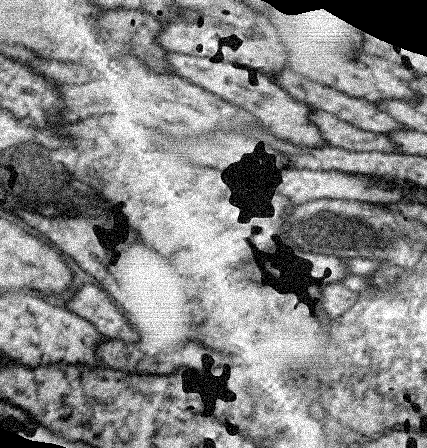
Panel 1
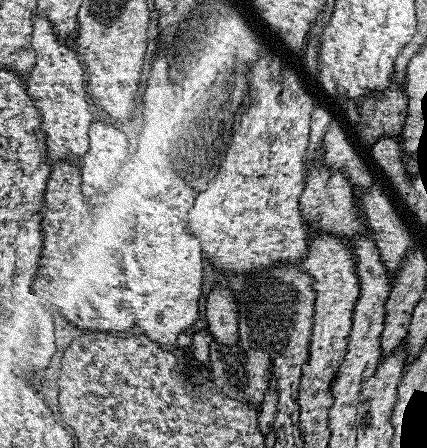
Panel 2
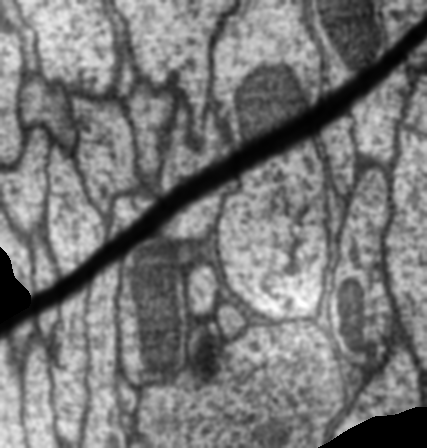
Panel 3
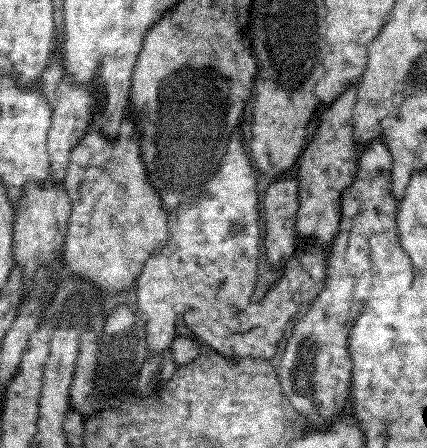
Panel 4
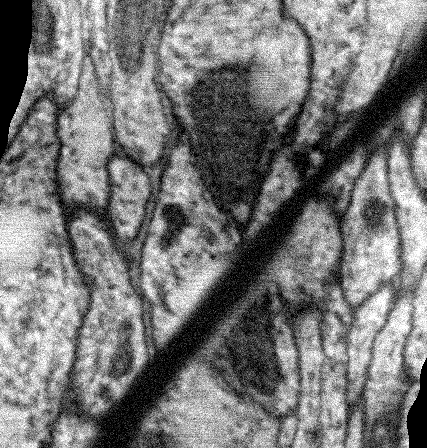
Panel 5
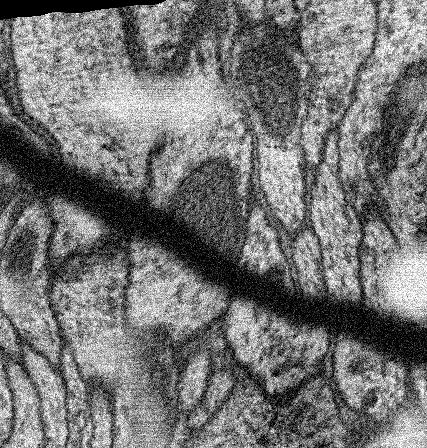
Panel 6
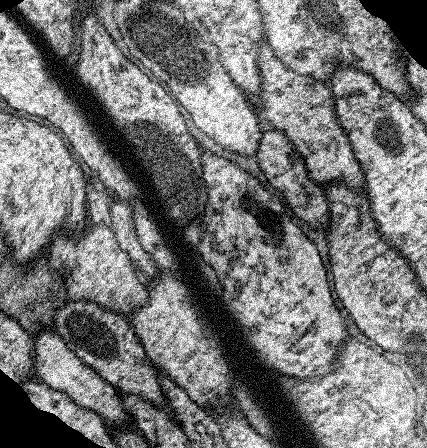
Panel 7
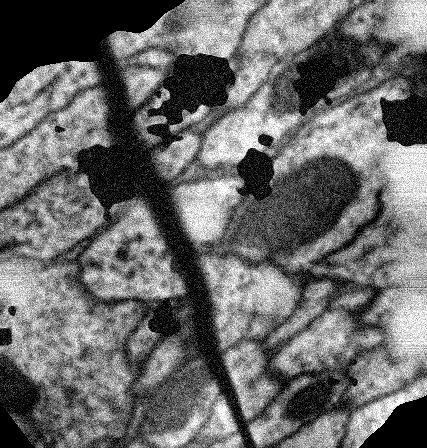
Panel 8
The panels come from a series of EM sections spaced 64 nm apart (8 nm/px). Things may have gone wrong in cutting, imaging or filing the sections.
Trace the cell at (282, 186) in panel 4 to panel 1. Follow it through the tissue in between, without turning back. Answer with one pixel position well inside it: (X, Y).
(91, 304)

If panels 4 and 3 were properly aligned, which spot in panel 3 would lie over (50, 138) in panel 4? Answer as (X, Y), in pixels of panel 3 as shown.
(135, 158)

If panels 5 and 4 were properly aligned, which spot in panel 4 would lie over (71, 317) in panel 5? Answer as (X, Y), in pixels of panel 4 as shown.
(360, 359)

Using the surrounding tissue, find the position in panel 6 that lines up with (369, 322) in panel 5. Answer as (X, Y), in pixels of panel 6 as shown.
(44, 375)

